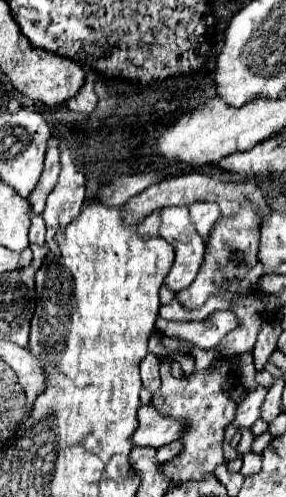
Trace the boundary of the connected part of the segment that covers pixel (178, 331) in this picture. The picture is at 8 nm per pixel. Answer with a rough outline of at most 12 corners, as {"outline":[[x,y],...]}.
{"outline":[[230,311],[206,321],[166,321],[156,327],[202,349],[212,349],[238,327]]}

